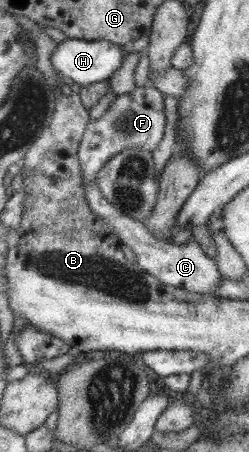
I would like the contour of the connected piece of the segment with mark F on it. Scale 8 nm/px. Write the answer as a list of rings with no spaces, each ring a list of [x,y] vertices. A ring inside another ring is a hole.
[[[144,86],[115,96],[105,113],[97,119],[88,119],[77,151],[80,178],[95,181],[99,168],[123,148],[155,149],[165,130],[163,93],[152,86]]]

